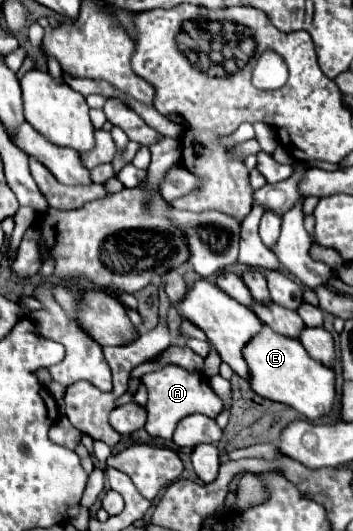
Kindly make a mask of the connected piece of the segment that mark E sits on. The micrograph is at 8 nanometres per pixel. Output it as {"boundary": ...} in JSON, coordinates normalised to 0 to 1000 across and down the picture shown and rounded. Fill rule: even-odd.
{"boundary":[[[742,616],[720,638],[686,657],[686,669],[703,684],[708,699],[708,729],[737,748],[765,755],[810,759],[856,778],[867,789],[901,789],[941,770],[946,759],[946,699],[918,684],[884,676],[844,638],[822,638],[810,631],[788,631],[765,616]]]}

